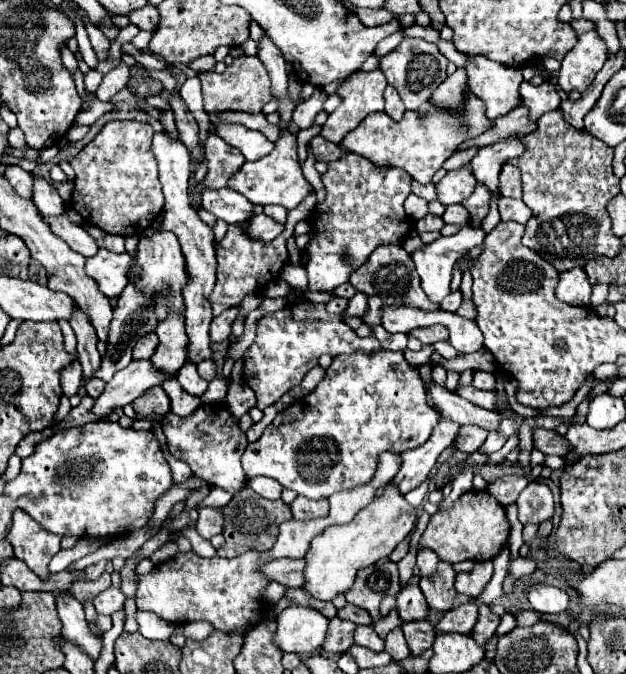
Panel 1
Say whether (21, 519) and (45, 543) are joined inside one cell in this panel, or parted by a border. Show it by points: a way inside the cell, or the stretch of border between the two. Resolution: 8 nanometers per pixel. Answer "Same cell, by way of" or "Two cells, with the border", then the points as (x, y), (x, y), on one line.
Same cell, by way of (29, 536)

